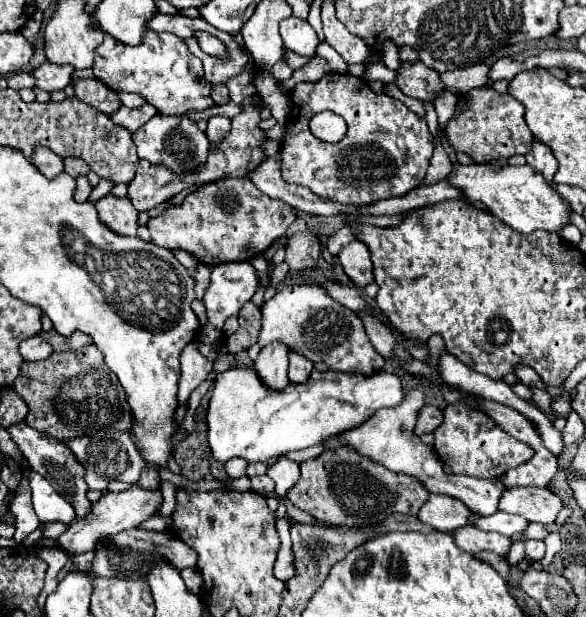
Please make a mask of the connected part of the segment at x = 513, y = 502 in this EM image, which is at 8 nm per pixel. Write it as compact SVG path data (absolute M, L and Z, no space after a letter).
M508 487L498 505L498 511L516 513L542 525L552 525L560 509L562 499L546 487Z

